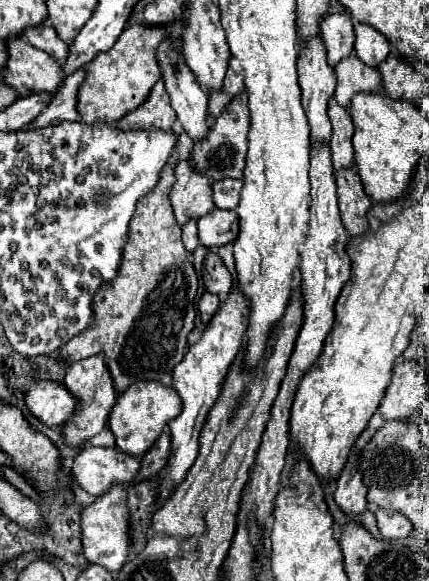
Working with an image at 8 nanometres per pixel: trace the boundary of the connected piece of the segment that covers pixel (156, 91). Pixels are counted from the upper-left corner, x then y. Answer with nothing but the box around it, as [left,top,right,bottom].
[115,79,177,131]

